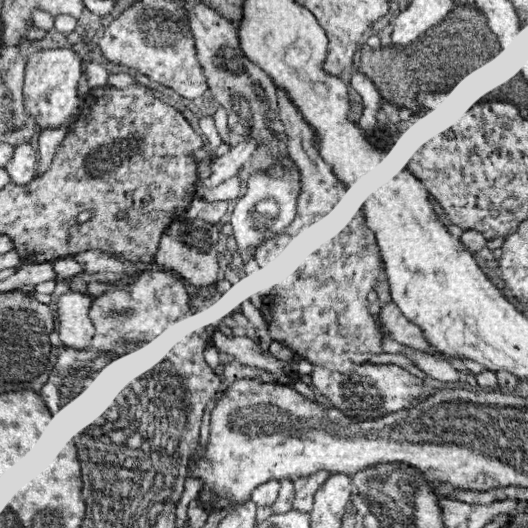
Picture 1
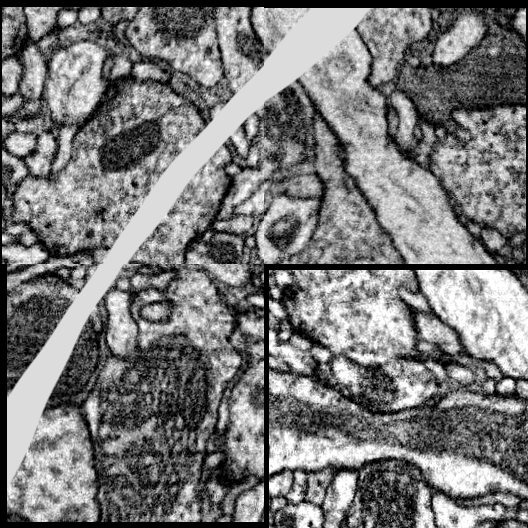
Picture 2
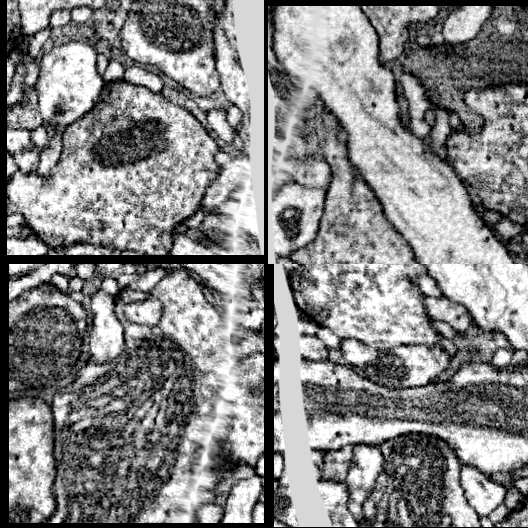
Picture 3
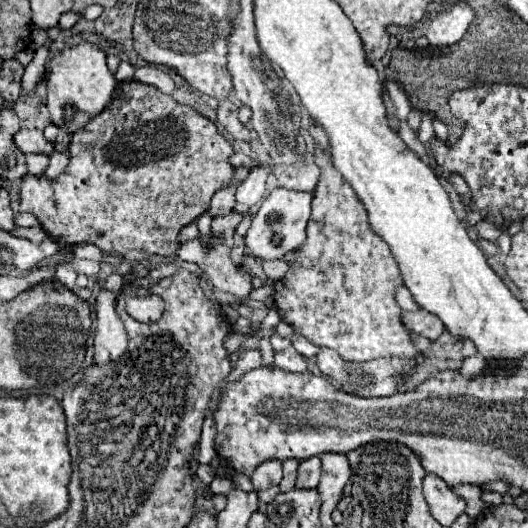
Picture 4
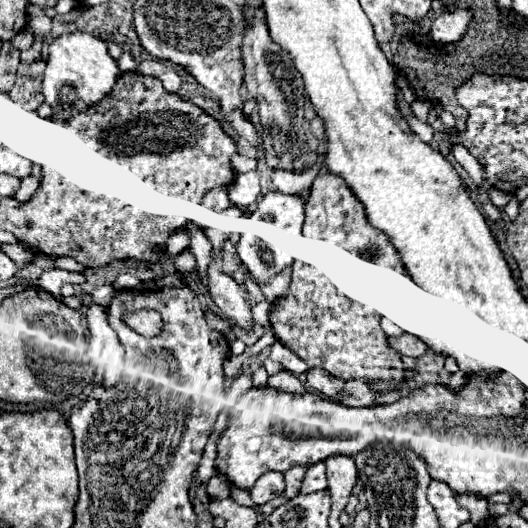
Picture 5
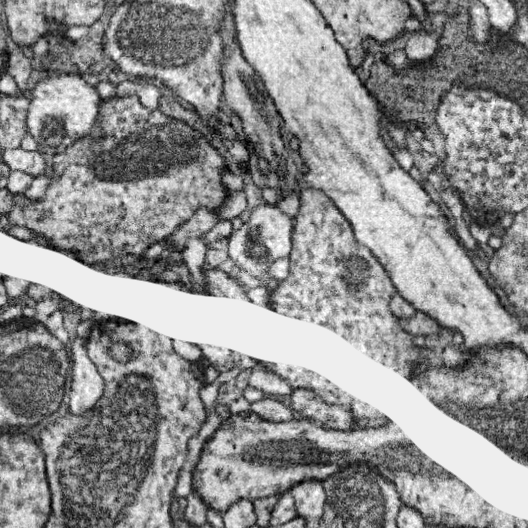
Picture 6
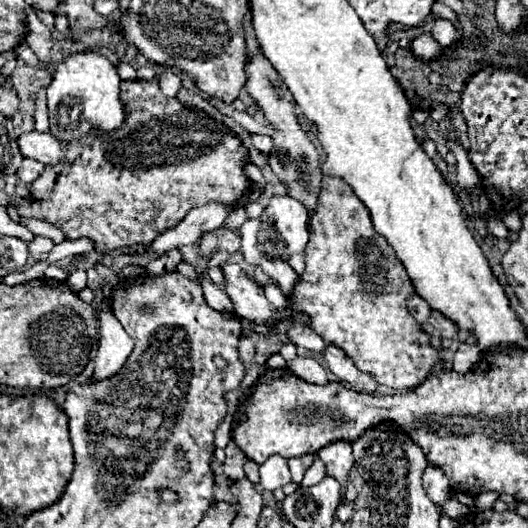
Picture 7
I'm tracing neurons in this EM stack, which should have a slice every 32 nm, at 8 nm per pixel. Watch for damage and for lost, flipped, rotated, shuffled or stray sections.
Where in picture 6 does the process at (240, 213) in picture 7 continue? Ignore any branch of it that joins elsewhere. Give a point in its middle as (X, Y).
(223, 228)

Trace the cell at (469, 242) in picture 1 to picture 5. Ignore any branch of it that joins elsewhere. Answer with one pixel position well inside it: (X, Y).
(499, 198)

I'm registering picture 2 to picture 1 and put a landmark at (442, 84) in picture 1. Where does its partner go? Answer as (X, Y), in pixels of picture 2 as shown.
(478, 104)

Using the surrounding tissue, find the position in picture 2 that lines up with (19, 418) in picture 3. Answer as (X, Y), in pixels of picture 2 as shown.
(56, 429)

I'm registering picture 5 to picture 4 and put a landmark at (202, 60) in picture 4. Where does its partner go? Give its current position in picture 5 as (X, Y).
(210, 57)

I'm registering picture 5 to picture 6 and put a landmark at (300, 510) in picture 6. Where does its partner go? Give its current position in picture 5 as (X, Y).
(331, 479)

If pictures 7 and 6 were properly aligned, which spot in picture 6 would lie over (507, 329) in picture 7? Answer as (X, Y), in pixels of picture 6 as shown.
(495, 325)

